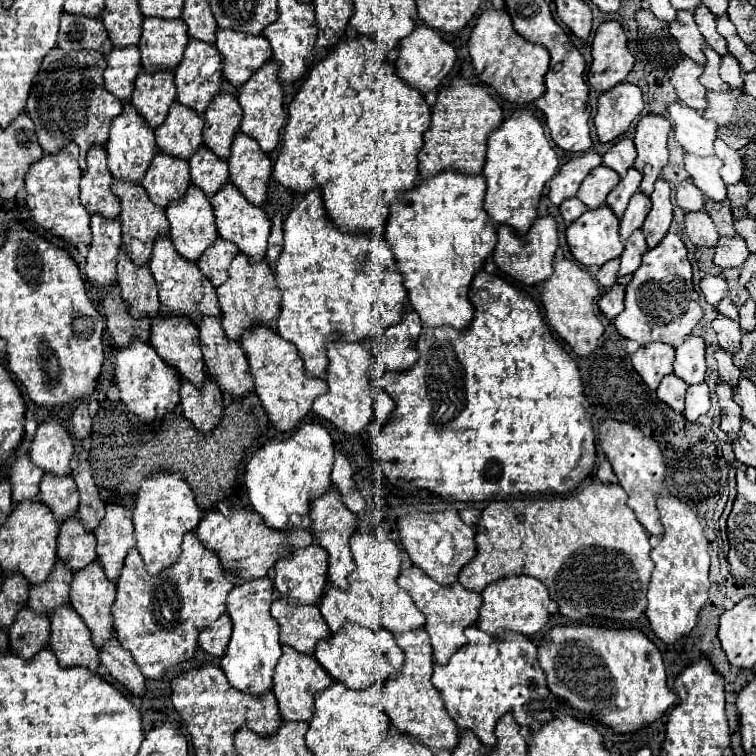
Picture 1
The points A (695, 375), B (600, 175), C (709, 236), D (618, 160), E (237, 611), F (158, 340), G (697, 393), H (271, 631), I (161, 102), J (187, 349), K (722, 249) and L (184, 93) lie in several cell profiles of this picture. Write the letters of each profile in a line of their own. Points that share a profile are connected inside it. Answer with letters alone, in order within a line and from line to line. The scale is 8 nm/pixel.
A
B
C
D
E H
F J
G
I
K
L

